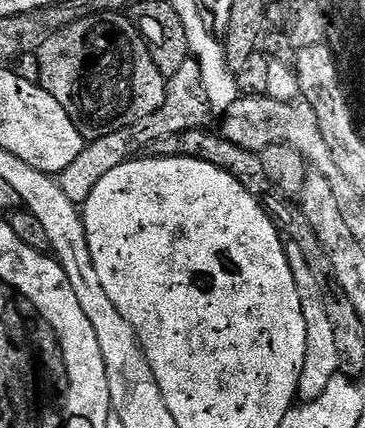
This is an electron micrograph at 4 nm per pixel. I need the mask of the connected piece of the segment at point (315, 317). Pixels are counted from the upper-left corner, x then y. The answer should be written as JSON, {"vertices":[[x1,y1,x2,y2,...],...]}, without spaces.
{"vertices":[[291,242,285,243,286,258,290,262,290,274,294,274,294,286,298,286,298,302,302,302,302,318,306,318,306,358,302,362,302,374,298,382,298,396,301,401,316,400,322,390,330,384,330,378,334,378,340,371,340,360,342,353,338,350,338,342,334,338,334,326,332,320,326,314,324,305,325,289,318,286,318,281,314,278,314,273,310,271,310,265,306,262,306,254,302,254,299,246,294,246]]}

